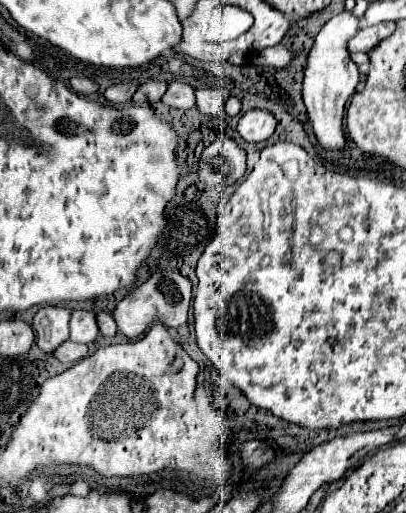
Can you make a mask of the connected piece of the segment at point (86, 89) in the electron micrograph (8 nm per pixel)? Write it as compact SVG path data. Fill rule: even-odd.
M73 77L73 79L69 81L69 85L71 85L71 89L73 89L75 93L79 93L79 95L91 95L91 93L95 93L95 91L99 89L99 85L97 85L95 81L87 79L87 77Z

